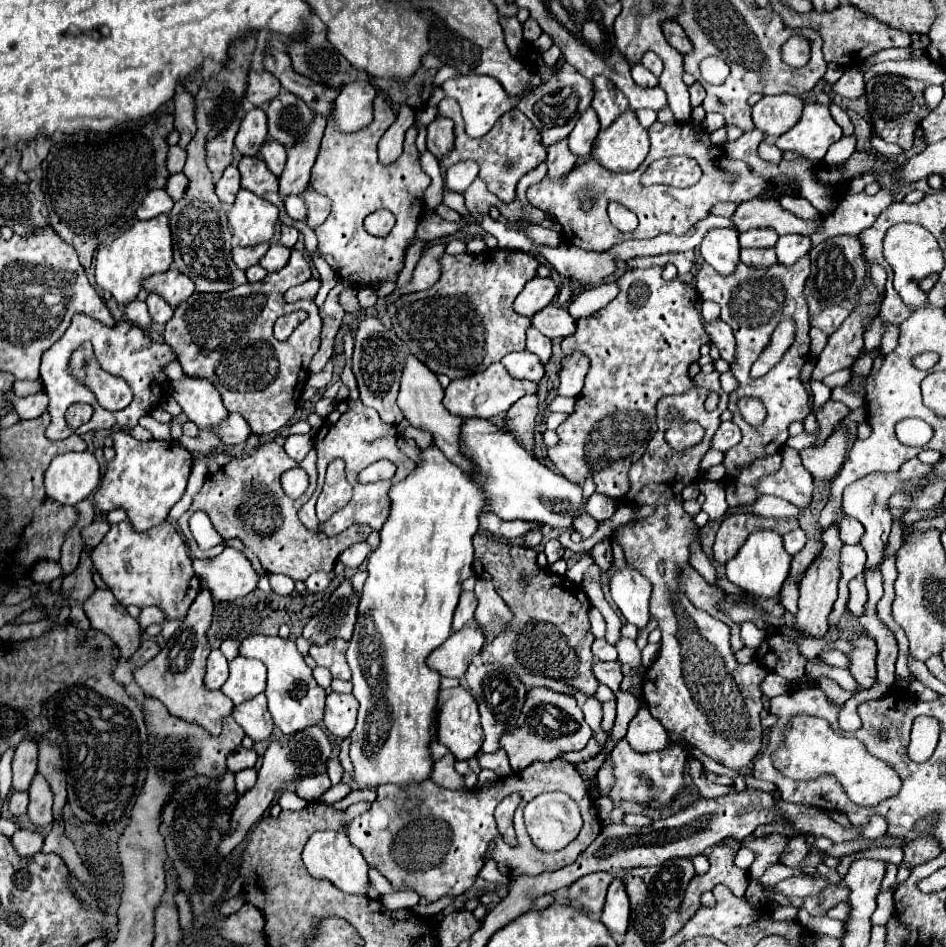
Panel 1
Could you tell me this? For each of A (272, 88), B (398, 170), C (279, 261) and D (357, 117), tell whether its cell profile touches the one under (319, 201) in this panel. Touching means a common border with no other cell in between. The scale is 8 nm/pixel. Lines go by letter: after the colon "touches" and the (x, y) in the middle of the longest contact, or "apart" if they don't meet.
A: apart
B: touches (328, 198)
C: apart
D: apart

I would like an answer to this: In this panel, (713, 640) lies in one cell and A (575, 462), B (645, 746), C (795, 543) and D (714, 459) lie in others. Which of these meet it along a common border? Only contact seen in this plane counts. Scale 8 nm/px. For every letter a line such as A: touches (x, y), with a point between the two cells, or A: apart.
A: touches (643, 454)
B: touches (655, 716)
C: apart
D: touches (700, 461)

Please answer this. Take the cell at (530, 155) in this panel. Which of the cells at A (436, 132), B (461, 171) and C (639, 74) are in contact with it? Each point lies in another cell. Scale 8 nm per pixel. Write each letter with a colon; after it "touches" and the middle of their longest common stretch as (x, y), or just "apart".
A: touches (453, 133)
B: touches (466, 160)
C: apart

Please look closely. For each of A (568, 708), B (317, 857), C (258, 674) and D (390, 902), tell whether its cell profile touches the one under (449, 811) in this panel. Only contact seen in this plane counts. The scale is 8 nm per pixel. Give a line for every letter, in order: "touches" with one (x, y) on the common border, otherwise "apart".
A: touches (537, 761)
B: touches (355, 846)
C: apart
D: touches (408, 887)

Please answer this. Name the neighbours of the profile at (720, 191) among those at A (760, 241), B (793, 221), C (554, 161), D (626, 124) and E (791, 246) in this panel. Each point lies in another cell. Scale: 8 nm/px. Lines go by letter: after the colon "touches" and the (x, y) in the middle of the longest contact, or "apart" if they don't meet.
A: apart
B: touches (747, 199)
C: touches (564, 177)
D: touches (626, 171)
E: apart

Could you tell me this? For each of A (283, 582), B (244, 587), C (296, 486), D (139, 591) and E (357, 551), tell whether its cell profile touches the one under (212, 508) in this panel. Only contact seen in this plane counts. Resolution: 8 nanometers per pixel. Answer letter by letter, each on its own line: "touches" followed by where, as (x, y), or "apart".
A: touches (282, 574)
B: touches (211, 558)
C: touches (307, 487)
D: touches (183, 539)
E: touches (349, 546)

